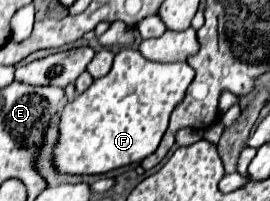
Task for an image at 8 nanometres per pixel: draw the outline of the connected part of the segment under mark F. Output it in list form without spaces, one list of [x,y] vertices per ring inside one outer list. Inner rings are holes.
[[[137,50],[117,52],[111,72],[95,80],[59,112],[59,138],[53,150],[57,174],[97,176],[153,154],[167,130],[171,110],[183,100],[193,76],[195,72],[187,62],[159,64],[147,62]]]

